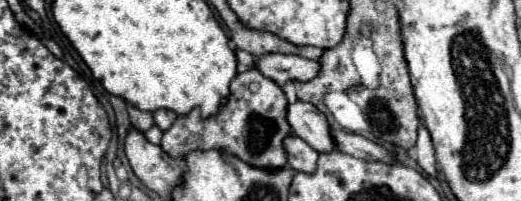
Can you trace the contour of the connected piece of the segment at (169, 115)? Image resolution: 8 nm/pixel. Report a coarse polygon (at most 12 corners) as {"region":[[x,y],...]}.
{"region":[[160,109],[154,113],[154,123],[168,131],[176,119],[174,111]]}

